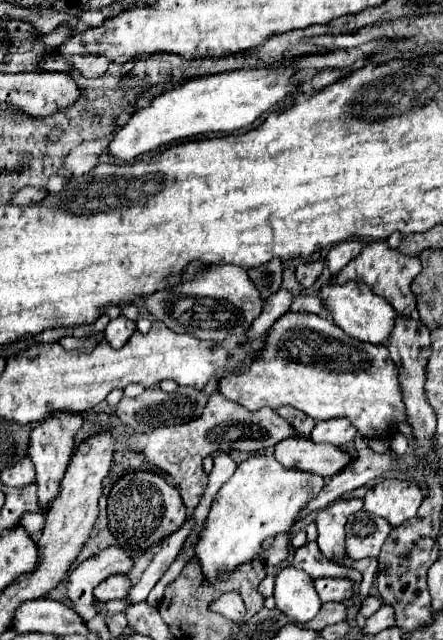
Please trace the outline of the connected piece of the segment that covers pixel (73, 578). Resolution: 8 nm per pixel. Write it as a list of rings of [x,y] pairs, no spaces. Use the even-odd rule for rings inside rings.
[[[107,547],[99,555],[89,557],[79,563],[69,575],[69,595],[67,599],[73,603],[73,609],[85,619],[93,619],[95,611],[95,585],[105,581],[115,573],[127,573],[133,567],[133,557],[129,549],[123,547]]]

